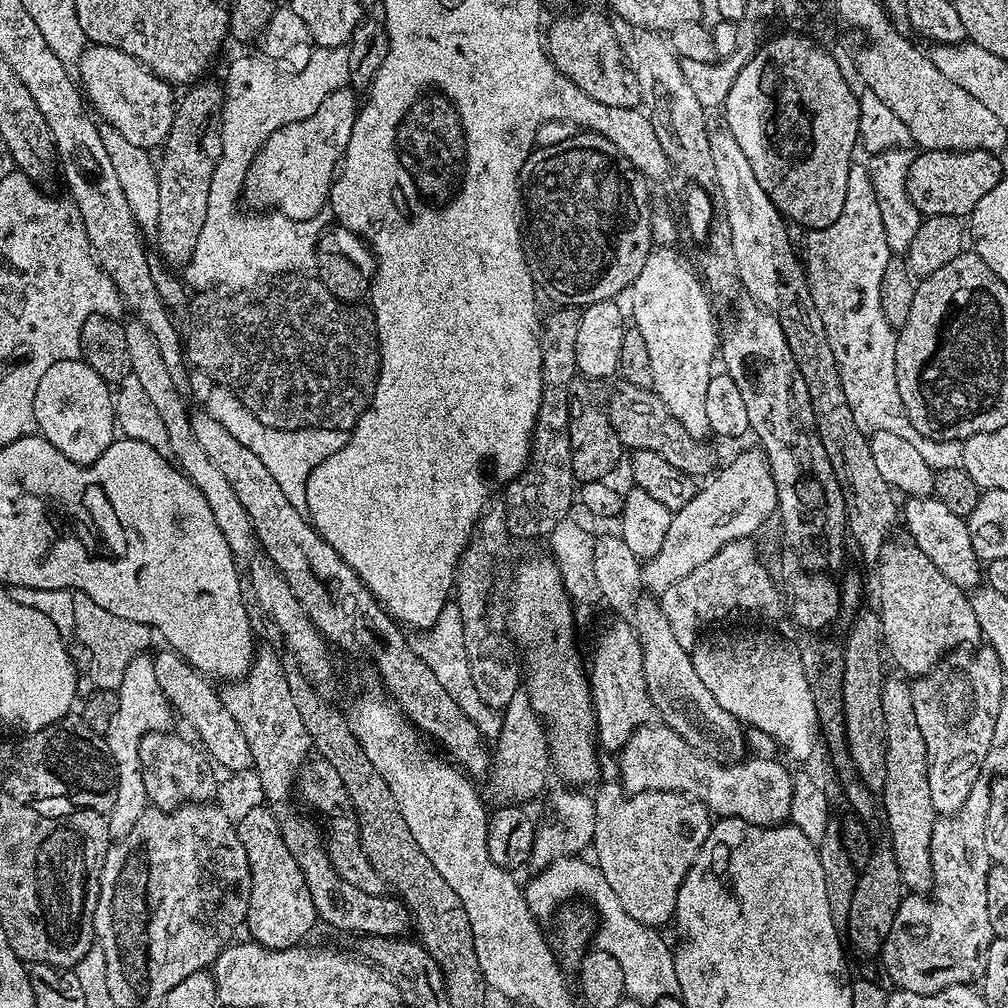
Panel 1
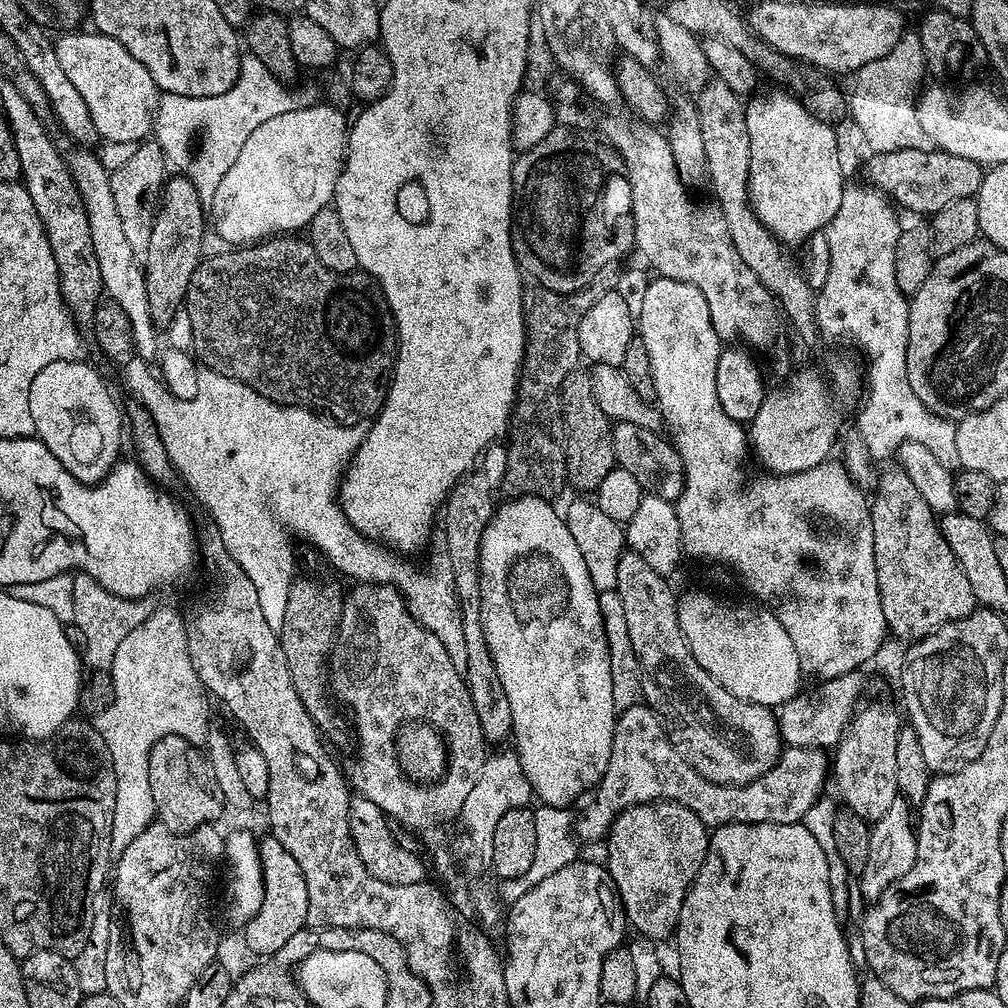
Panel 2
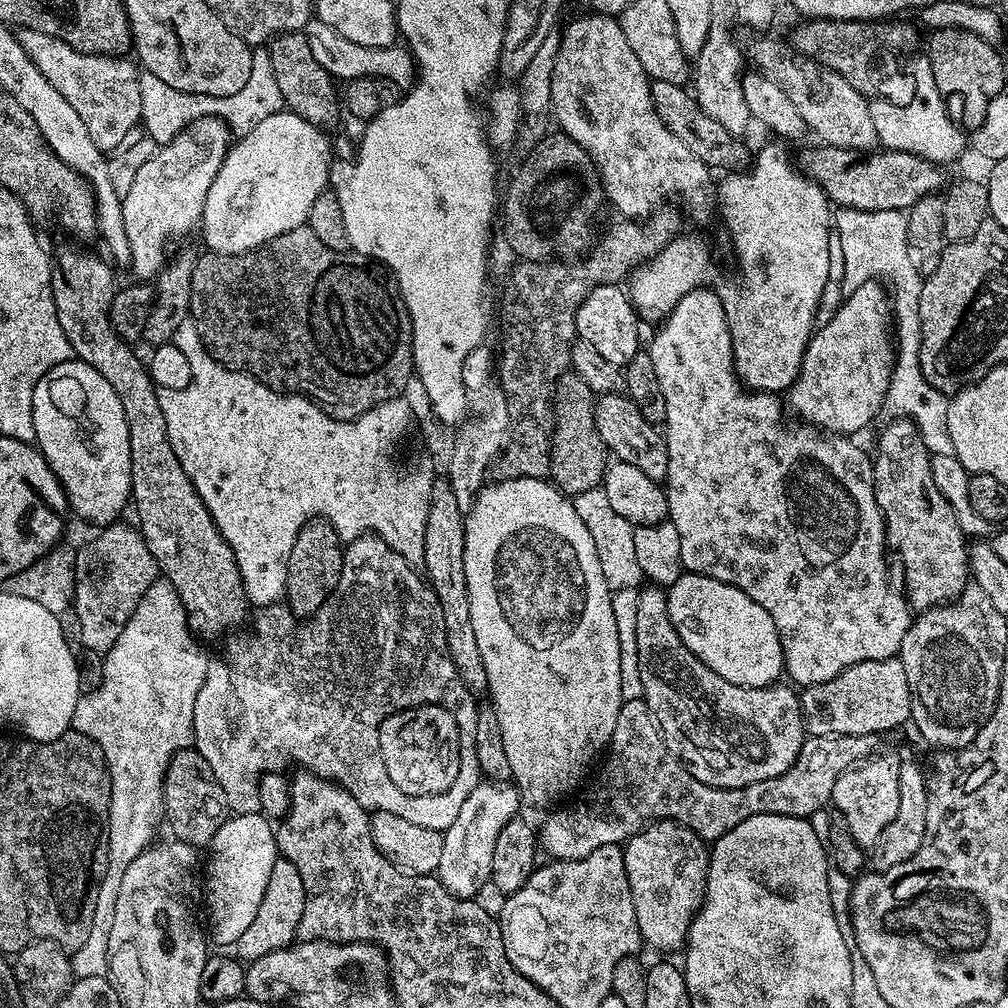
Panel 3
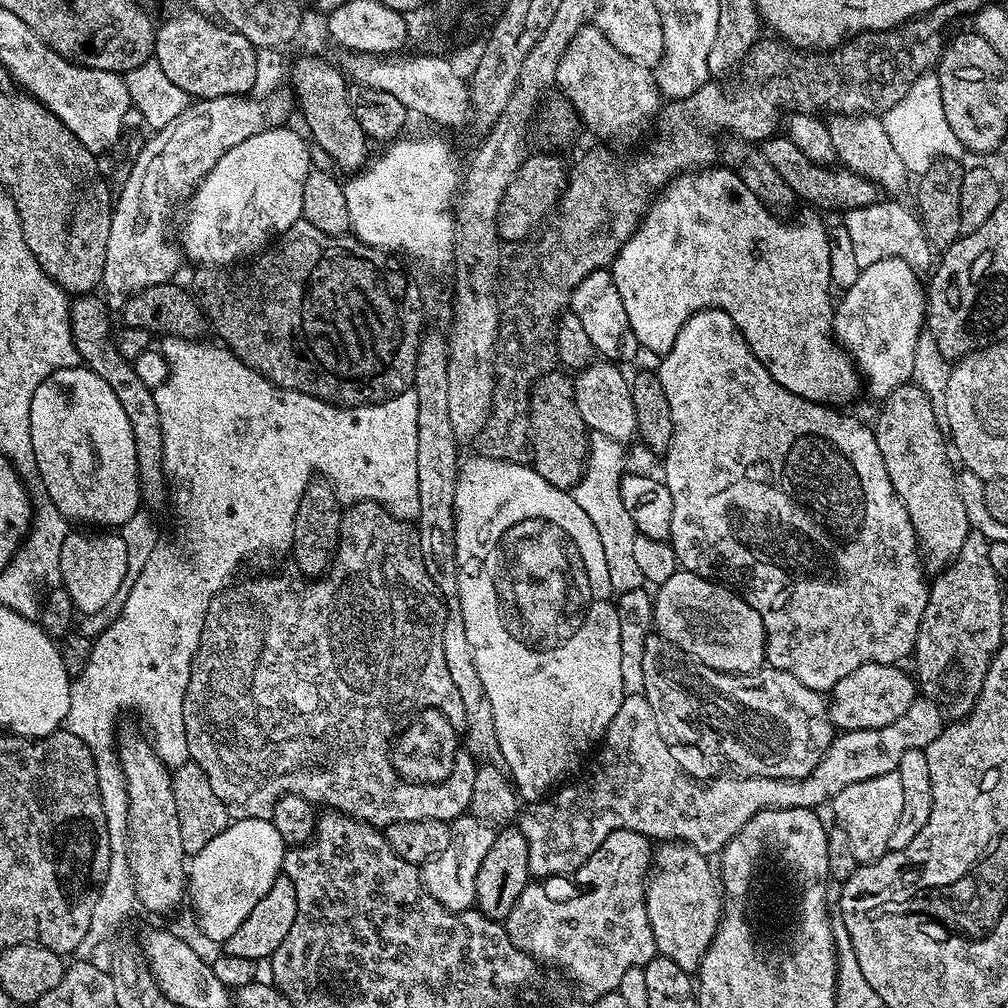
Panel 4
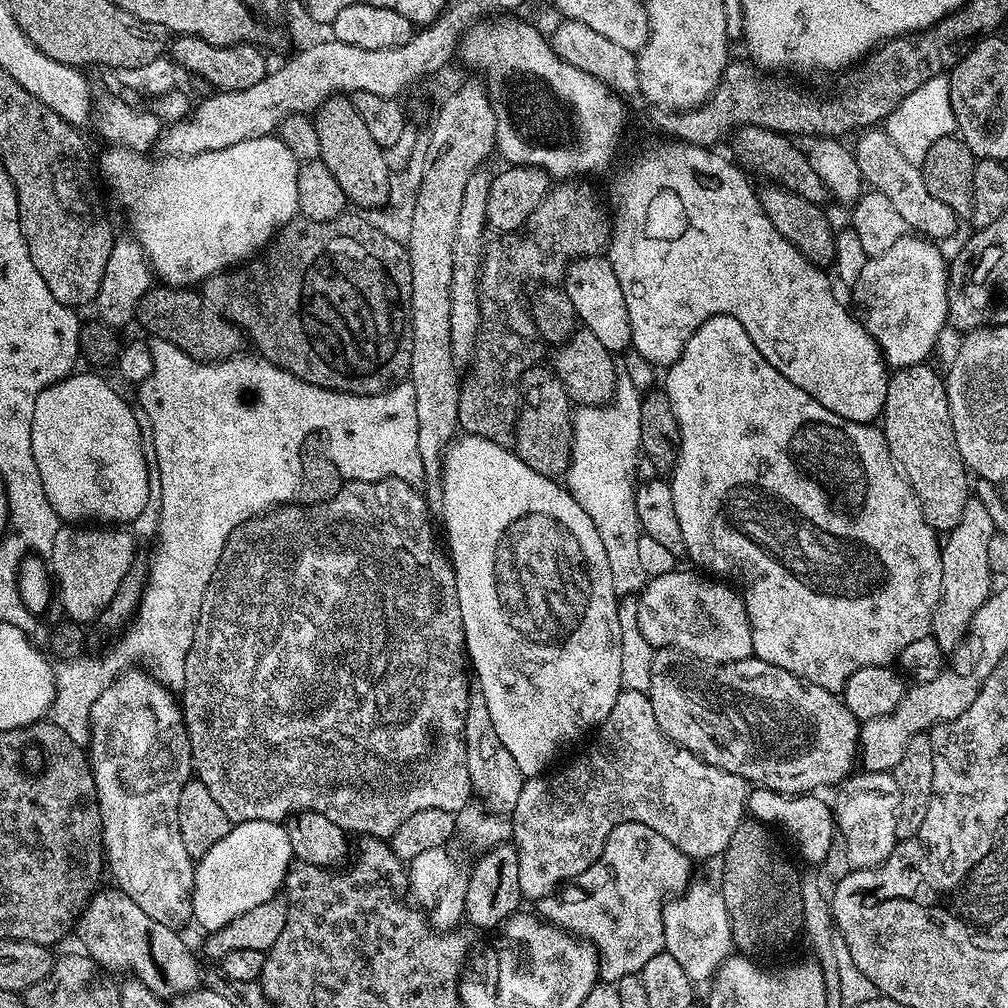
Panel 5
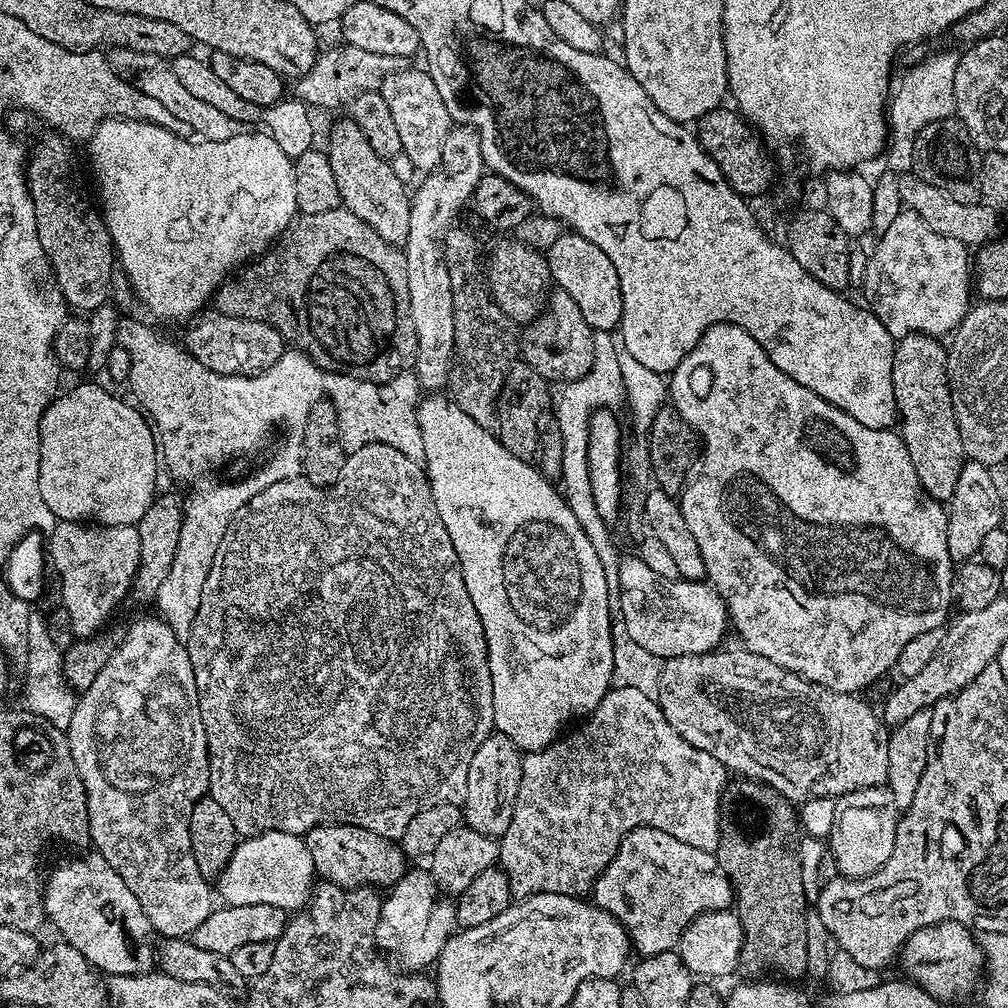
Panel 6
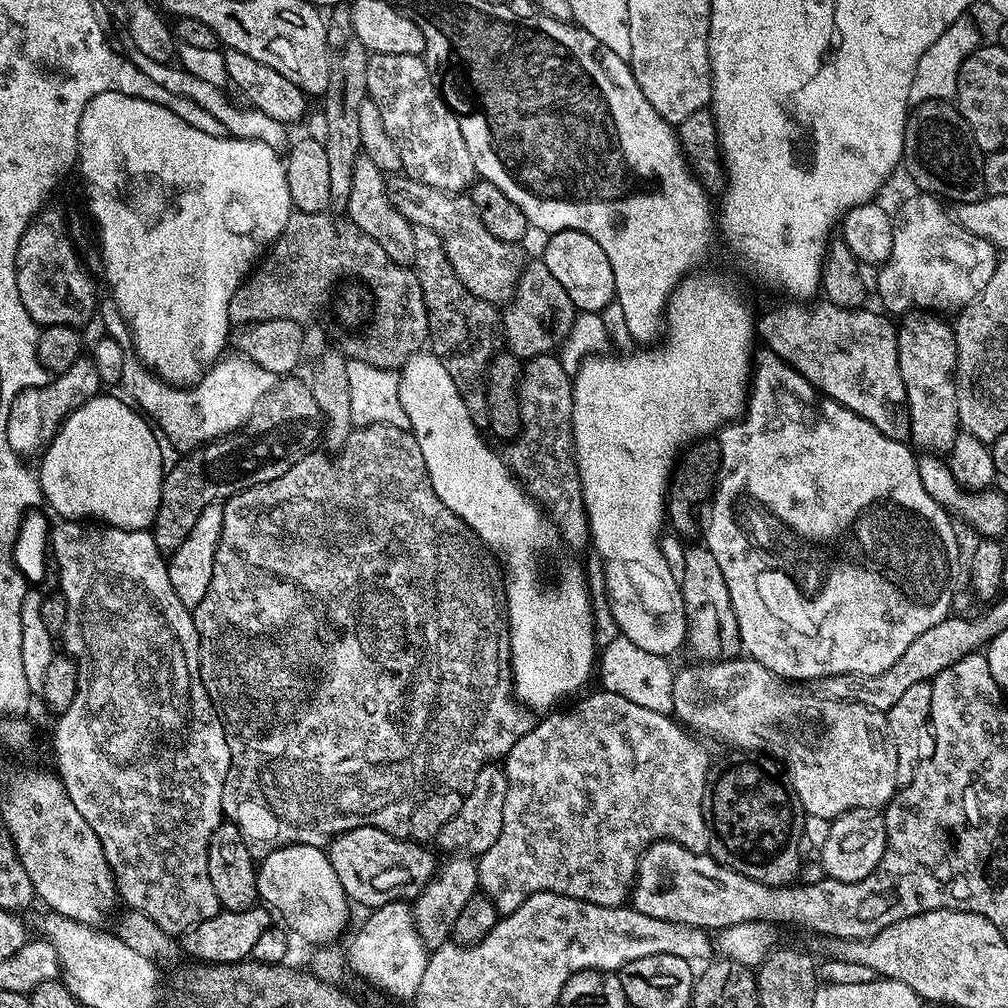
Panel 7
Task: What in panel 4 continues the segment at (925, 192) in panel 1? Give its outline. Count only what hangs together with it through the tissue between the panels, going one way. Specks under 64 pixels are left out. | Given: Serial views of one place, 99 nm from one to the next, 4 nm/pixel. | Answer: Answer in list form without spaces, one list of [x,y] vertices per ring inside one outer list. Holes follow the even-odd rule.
[[[787,135],[769,136],[763,141],[762,151],[766,162],[770,162],[770,166],[778,170],[786,186],[790,186],[793,197],[800,199],[801,196],[813,209],[829,208],[830,211],[839,213],[841,210],[861,208],[877,203],[878,189],[875,184],[871,184],[866,178],[854,174],[846,167],[821,166],[810,162],[810,158],[806,158],[806,154],[802,154],[802,150],[798,150],[798,146],[794,146],[794,142],[788,139]]]

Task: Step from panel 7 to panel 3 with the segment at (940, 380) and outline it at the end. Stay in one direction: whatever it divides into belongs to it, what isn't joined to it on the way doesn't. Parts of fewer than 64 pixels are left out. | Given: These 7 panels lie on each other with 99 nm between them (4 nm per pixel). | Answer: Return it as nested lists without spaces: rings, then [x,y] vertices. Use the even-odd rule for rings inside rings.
[[[907,418],[889,419],[889,424],[880,432],[880,441],[876,448],[880,453],[874,456],[872,481],[874,482],[874,498],[880,507],[884,519],[884,533],[888,539],[889,549],[900,559],[904,567],[904,584],[902,591],[913,609],[923,610],[937,608],[939,604],[955,602],[962,590],[970,583],[968,571],[969,541],[958,526],[958,521],[951,509],[950,502],[935,485],[931,473],[932,457],[924,438],[916,428],[913,420]]]

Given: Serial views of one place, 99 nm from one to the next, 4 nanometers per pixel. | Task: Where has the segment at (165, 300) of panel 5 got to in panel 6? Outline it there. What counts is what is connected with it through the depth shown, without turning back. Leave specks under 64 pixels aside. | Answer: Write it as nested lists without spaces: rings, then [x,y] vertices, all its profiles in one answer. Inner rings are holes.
[[[215,310],[208,311],[197,315],[187,325],[188,333],[182,339],[182,344],[191,356],[211,372],[217,372],[220,376],[257,376],[283,358],[286,341],[279,330],[265,320],[234,318]]]

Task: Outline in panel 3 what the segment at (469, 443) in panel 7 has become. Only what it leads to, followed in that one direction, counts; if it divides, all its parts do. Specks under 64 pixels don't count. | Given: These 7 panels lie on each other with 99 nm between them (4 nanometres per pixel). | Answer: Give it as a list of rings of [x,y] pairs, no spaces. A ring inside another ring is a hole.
[[[523,476],[513,480],[500,478],[497,481],[497,484],[492,484],[489,488],[481,487],[475,493],[464,518],[464,569],[466,590],[470,598],[470,622],[474,626],[478,654],[482,654],[482,666],[486,666],[487,695],[492,696],[490,706],[498,714],[498,726],[502,729],[502,747],[506,749],[506,759],[510,761],[512,771],[511,783],[520,789],[520,799],[525,805],[533,804],[536,808],[547,809],[571,797],[585,783],[584,775],[588,771],[589,773],[593,771],[594,765],[601,759],[602,753],[612,740],[614,725],[618,722],[618,710],[625,702],[622,698],[618,626],[614,622],[614,606],[610,589],[602,574],[602,562],[598,562],[598,550],[594,546],[594,538],[590,538],[590,530],[586,522],[578,518],[575,503],[547,479],[539,480]]]

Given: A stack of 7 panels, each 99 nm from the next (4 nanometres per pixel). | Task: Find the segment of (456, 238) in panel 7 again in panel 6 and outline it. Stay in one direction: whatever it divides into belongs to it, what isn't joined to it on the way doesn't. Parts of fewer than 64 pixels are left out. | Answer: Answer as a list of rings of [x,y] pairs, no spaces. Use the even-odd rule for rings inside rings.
[[[516,238],[501,240],[504,241],[486,256],[486,287],[492,295],[493,302],[512,320],[513,324],[527,326],[541,315],[545,307],[544,291],[552,284],[548,258],[541,249],[532,248]]]

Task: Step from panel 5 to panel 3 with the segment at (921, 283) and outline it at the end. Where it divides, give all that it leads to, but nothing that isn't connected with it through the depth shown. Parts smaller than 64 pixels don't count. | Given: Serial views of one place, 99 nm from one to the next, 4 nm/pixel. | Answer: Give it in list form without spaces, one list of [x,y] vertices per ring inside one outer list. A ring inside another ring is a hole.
[[[871,280],[843,298],[840,309],[813,331],[800,372],[786,394],[789,409],[796,411],[803,423],[829,434],[856,434],[852,432],[862,431],[879,414],[880,408],[882,412],[894,363],[894,344],[890,339],[890,296],[885,285]]]

